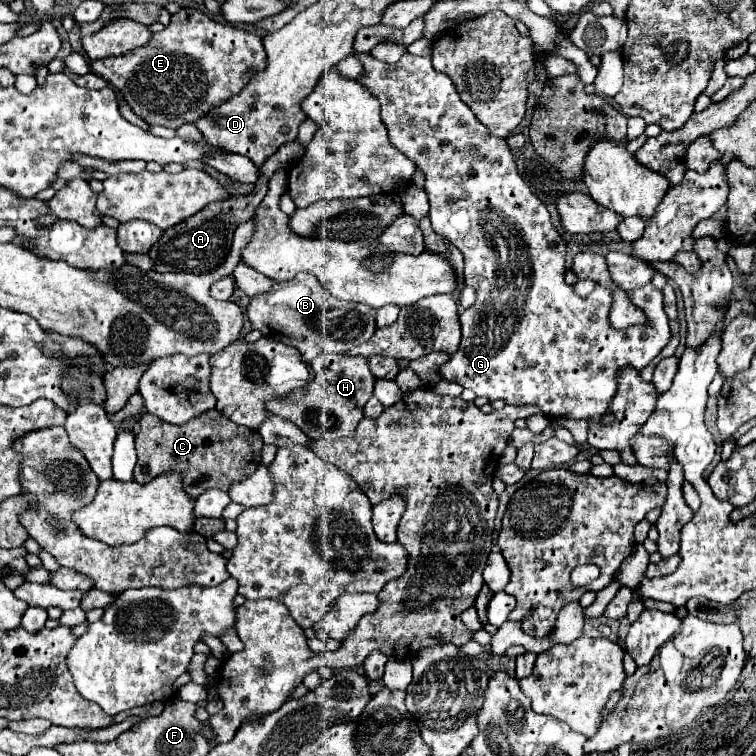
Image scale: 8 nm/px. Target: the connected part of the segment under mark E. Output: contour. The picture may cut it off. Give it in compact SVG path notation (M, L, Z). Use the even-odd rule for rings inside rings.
M184 6L146 46L128 54L92 60L90 70L108 80L136 116L150 126L180 128L240 94L256 72L266 68L262 40L242 28L220 24L196 8Z

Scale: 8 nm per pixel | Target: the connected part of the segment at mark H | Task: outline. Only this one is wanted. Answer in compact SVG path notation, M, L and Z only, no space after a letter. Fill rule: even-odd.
M320 354L312 362L314 380L306 386L304 396L300 400L278 398L268 404L268 410L276 416L296 424L310 440L336 440L336 438L350 438L354 436L356 426L362 420L364 404L372 398L374 392L374 374L368 368L366 360L342 356L342 354Z

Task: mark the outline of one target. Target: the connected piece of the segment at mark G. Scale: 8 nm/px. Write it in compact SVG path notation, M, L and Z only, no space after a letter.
M370 54L366 56L358 56L358 60L364 64L364 74L362 78L358 78L358 82L362 82L364 88L368 88L382 104L382 120L388 128L388 136L390 136L390 142L404 154L408 156L418 168L424 170L426 174L426 192L430 196L430 214L428 218L432 220L432 228L436 234L440 234L444 240L448 240L450 244L454 244L462 256L464 256L464 278L466 278L466 284L474 286L476 292L478 292L478 298L476 298L476 304L470 306L466 312L460 314L460 324L462 324L462 344L458 348L456 354L450 356L448 364L444 364L440 368L440 374L450 380L450 382L456 382L460 384L462 388L468 388L472 390L476 396L488 396L490 400L504 400L506 404L510 406L536 406L542 414L546 414L548 418L574 418L574 420L600 420L614 394L616 394L616 386L618 386L618 376L622 372L622 368L634 368L634 370L642 370L646 368L660 352L662 348L670 342L670 326L668 326L668 318L662 310L662 292L658 288L654 288L652 284L646 284L642 288L636 288L636 290L630 290L626 292L630 302L640 308L644 314L646 314L646 324L640 324L640 326L628 326L624 330L616 330L610 326L608 322L608 316L610 316L610 306L612 306L612 292L610 288L600 288L596 286L596 294L592 296L578 296L572 286L566 284L564 276L566 276L566 262L564 262L564 240L562 236L558 234L558 230L552 226L550 222L550 212L548 208L542 204L542 200L528 188L528 184L524 184L524 180L520 178L518 170L516 170L516 164L514 164L514 156L510 152L510 148L506 148L506 140L504 138L496 138L496 136L490 136L490 132L486 132L486 126L478 122L478 118L474 116L474 112L470 112L470 108L460 100L458 92L456 92L456 86L454 82L446 76L446 74L440 74L432 68L432 62L430 58L422 58L422 56L412 56L412 54L404 54L402 60L398 60L398 64L382 64L378 60L374 60Z

